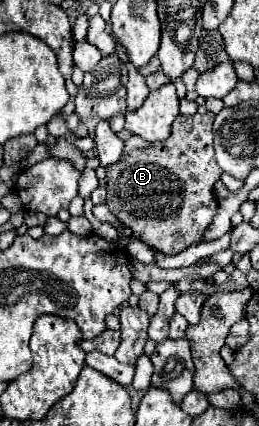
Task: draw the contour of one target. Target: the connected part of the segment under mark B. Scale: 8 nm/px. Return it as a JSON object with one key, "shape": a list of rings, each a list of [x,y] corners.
{"shape":[[[211,112],[206,115],[178,115],[172,127],[172,135],[166,141],[160,143],[150,143],[142,137],[132,135],[124,143],[124,153],[122,159],[110,167],[106,167],[106,205],[114,217],[118,217],[126,227],[132,229],[134,237],[144,241],[146,245],[166,253],[166,255],[178,255],[186,247],[200,243],[204,237],[204,231],[212,223],[212,217],[216,215],[218,201],[214,195],[214,183],[220,179],[222,169],[218,167],[214,159],[214,133],[212,133],[212,123],[214,116]]]}

